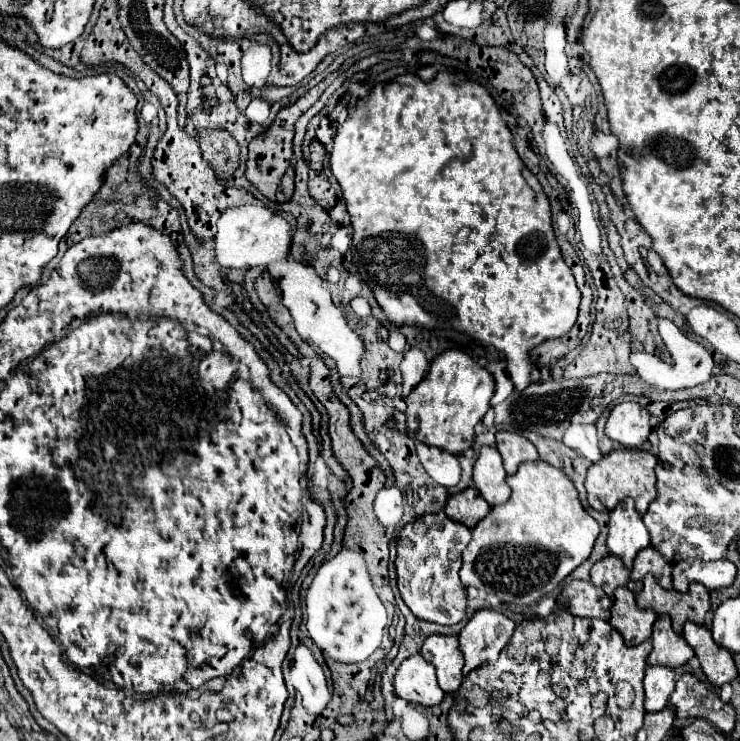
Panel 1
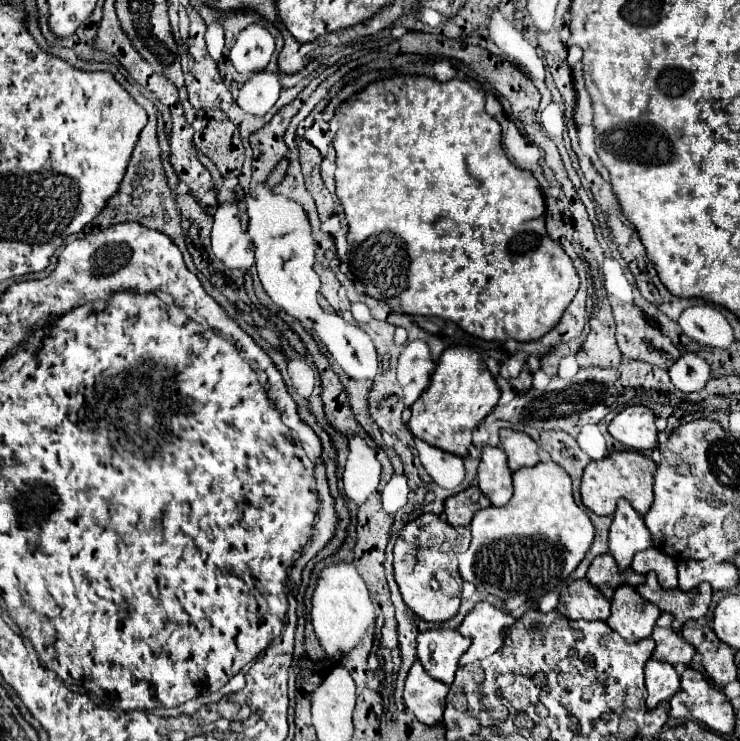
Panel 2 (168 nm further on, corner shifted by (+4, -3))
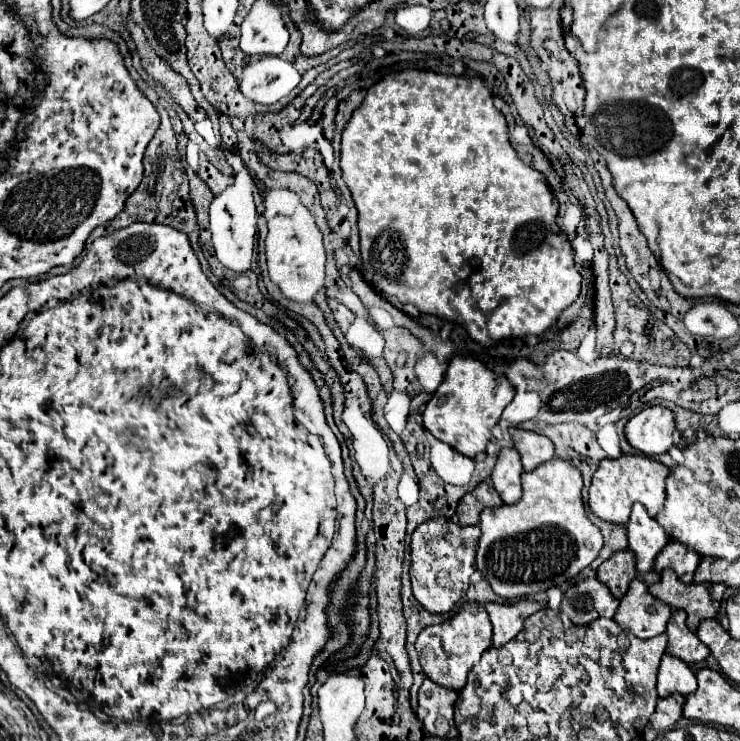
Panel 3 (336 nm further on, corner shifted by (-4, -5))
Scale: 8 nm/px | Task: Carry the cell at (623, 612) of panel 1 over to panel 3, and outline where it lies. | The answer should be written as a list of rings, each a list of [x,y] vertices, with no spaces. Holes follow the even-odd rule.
[[[636,578],[620,600],[614,620],[622,626],[622,630],[628,630],[638,638],[648,640],[664,634],[670,614],[672,608],[654,598],[648,592],[648,586]]]

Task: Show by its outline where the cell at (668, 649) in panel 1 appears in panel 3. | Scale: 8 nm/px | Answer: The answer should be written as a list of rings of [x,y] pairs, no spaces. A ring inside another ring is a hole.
[[[684,610],[672,612],[672,618],[668,620],[668,626],[666,626],[666,636],[668,636],[666,652],[682,658],[682,662],[686,662],[686,664],[702,662],[710,654],[708,646],[704,646],[696,638],[696,634],[686,628],[686,612]]]

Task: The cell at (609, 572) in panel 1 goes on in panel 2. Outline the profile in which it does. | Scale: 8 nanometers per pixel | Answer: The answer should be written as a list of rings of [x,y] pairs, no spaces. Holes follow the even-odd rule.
[[[602,554],[598,558],[592,560],[588,572],[586,572],[586,578],[596,586],[600,588],[600,592],[610,600],[614,590],[622,584],[622,576],[618,572],[618,564],[614,560],[612,554]]]

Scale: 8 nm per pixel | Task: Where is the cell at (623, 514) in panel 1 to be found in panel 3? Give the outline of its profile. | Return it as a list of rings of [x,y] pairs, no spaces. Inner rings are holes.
[[[642,504],[632,506],[626,530],[628,530],[628,550],[636,556],[636,570],[650,572],[656,554],[668,544],[666,532],[652,516],[648,516]]]

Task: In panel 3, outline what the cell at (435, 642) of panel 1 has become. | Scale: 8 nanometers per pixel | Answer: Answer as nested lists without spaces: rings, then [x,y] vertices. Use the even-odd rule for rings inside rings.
[[[464,604],[462,610],[450,620],[438,626],[428,626],[418,634],[416,652],[424,674],[436,684],[460,692],[466,684],[466,674],[480,660],[482,652],[490,646],[490,636],[492,636],[492,626],[488,622],[488,614],[484,612],[484,606]]]

